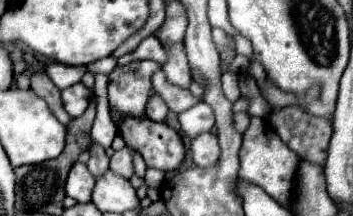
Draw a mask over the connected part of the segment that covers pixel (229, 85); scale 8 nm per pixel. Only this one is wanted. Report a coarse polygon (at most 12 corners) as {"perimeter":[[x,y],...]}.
{"perimeter":[[223,73],[223,91],[231,103],[241,97],[237,73]]}

